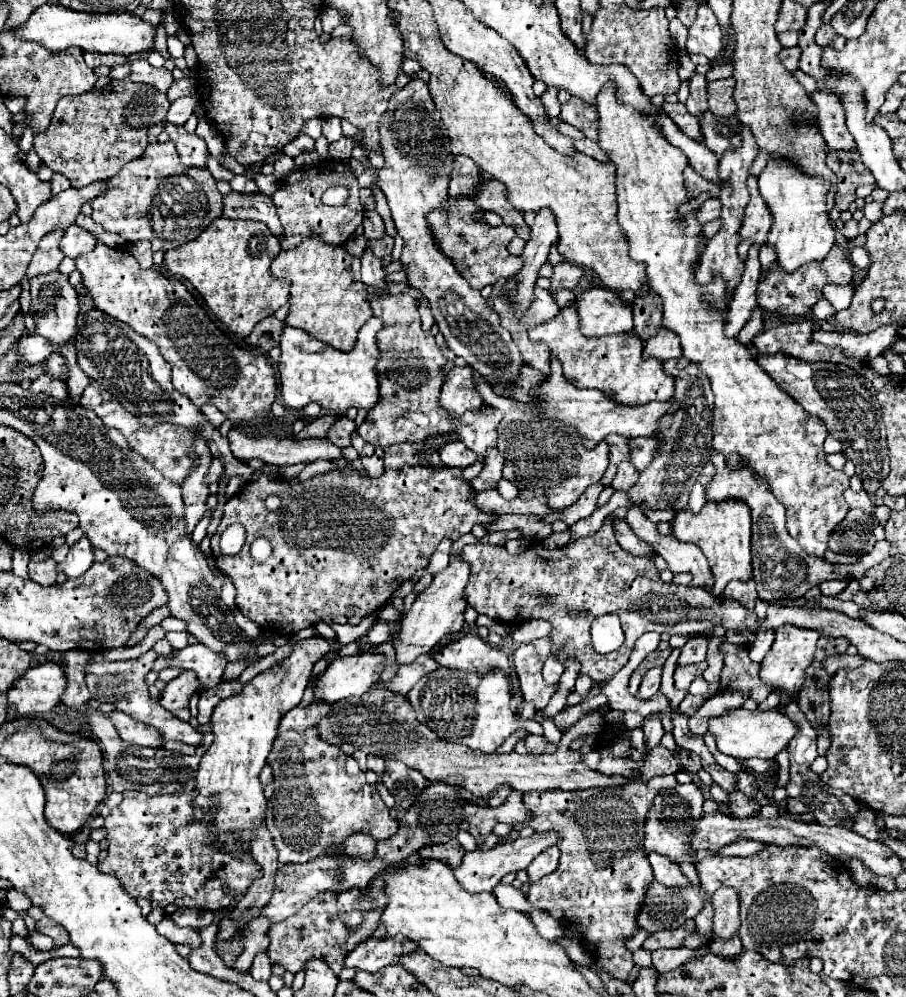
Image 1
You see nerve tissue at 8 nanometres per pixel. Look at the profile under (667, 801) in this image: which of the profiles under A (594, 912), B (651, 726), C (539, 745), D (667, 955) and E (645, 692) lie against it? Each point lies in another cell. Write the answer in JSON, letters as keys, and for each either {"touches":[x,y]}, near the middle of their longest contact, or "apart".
{"A":{"touches":[649,811]},"B":"apart","C":"apart","D":"apart","E":"apart"}

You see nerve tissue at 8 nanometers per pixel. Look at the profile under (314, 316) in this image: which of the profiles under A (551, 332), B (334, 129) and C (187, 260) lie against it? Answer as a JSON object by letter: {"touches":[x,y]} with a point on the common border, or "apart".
{"A":"apart","B":"apart","C":{"touches":[278,277]}}

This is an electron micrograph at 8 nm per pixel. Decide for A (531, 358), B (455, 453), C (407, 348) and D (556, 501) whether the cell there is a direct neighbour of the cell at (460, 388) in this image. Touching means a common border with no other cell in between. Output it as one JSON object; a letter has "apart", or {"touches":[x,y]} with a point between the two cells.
{"A":"apart","B":"apart","C":{"touches":[445,409]},"D":{"touches":[474,387]}}

